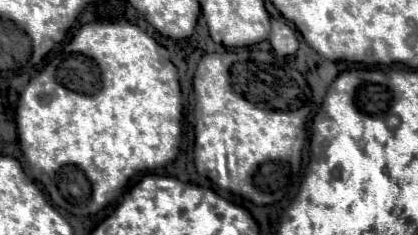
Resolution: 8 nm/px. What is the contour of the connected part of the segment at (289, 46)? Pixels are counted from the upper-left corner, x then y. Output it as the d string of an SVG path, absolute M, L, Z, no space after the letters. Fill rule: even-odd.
M273 19L273 29L271 29L271 37L269 43L273 47L273 51L281 57L293 55L297 51L297 37L295 31L285 23L285 21L275 21Z

